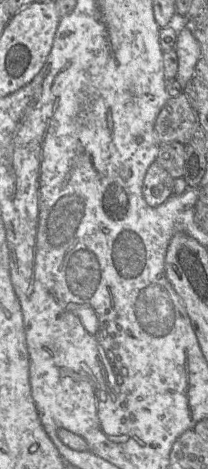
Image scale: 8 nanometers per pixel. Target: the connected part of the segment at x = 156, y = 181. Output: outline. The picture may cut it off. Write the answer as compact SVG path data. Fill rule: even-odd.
M157 162L148 168L142 187L144 200L150 207L158 207L173 194L174 179Z

